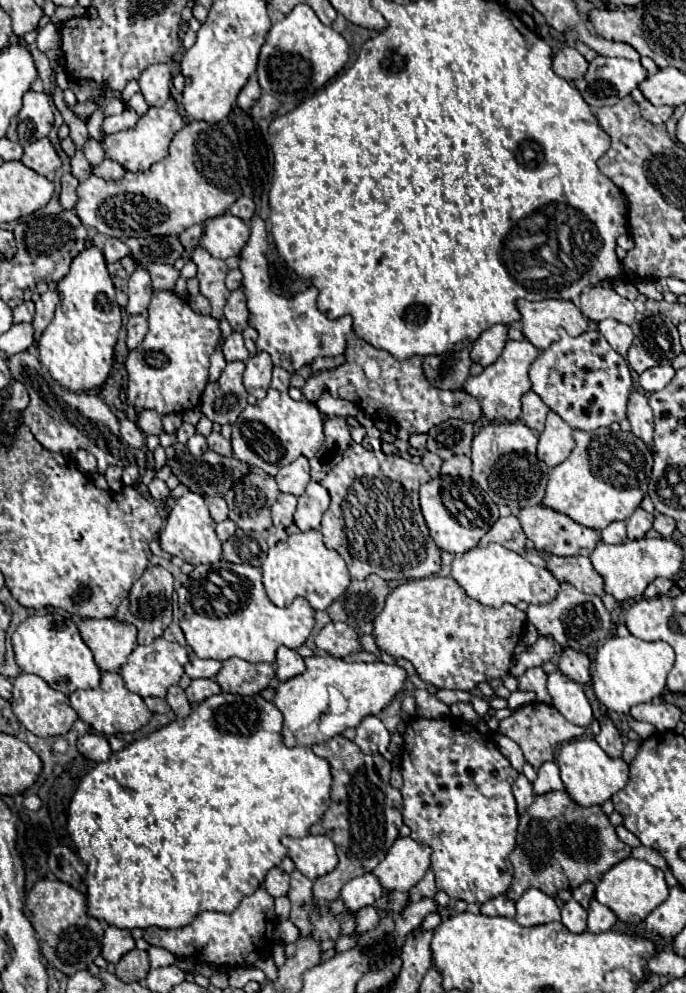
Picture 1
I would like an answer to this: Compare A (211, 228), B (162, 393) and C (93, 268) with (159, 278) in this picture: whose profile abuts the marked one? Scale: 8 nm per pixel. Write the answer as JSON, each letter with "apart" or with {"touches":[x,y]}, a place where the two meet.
{"A":"apart","B":{"touches":[162,290]},"C":"apart"}

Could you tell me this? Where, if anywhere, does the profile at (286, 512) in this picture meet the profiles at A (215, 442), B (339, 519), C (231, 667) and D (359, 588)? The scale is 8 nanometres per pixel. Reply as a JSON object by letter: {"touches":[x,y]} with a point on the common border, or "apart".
{"A":"apart","B":"apart","C":"apart","D":"apart"}

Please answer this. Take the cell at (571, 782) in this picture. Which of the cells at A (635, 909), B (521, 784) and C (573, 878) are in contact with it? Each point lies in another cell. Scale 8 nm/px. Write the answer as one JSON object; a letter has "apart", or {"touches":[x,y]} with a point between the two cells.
{"A":"apart","B":"apart","C":{"touches":[578,803]}}

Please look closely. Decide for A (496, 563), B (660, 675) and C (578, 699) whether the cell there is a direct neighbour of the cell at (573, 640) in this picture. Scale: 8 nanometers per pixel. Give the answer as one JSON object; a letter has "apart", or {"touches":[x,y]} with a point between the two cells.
{"A":{"touches":[549,600]},"B":{"touches":[603,640]},"C":"apart"}

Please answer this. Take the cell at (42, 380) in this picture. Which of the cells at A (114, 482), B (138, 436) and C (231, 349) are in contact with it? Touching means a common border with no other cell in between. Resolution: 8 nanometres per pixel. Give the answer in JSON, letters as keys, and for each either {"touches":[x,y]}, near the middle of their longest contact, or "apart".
{"A":{"touches":[112,466]},"B":{"touches":[125,440]},"C":"apart"}

